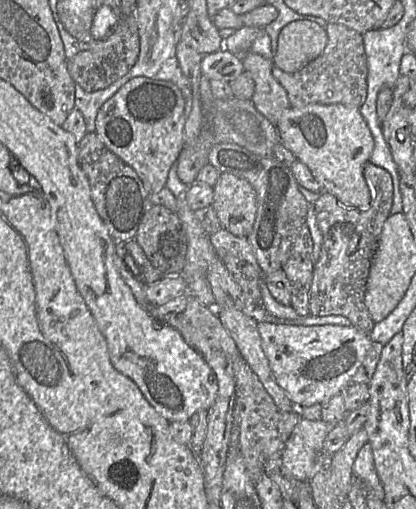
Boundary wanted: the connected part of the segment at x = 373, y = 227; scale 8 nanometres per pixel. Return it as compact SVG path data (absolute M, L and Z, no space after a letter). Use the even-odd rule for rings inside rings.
M369 162L363 172L371 194L368 208L347 208L326 191L320 192L320 197L313 203L322 245L309 291L309 311L313 316L344 316L352 326L369 335L375 322L365 305L365 290L383 225L392 214L394 184L386 170Z

